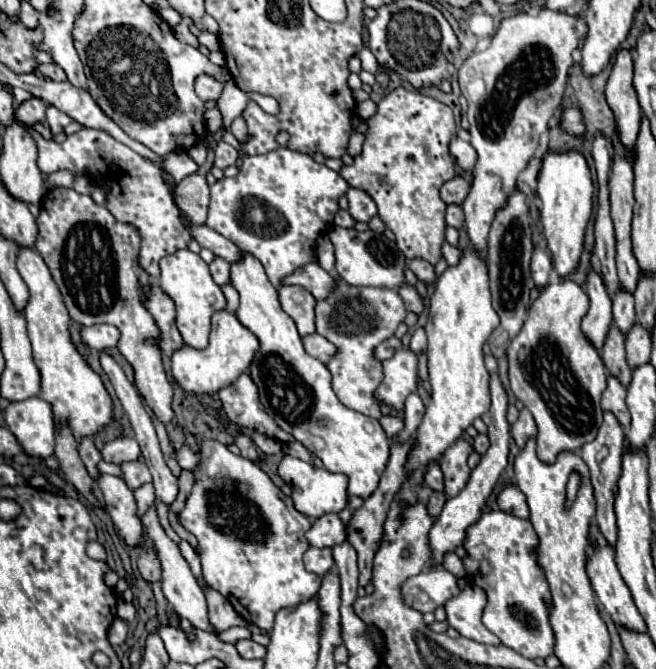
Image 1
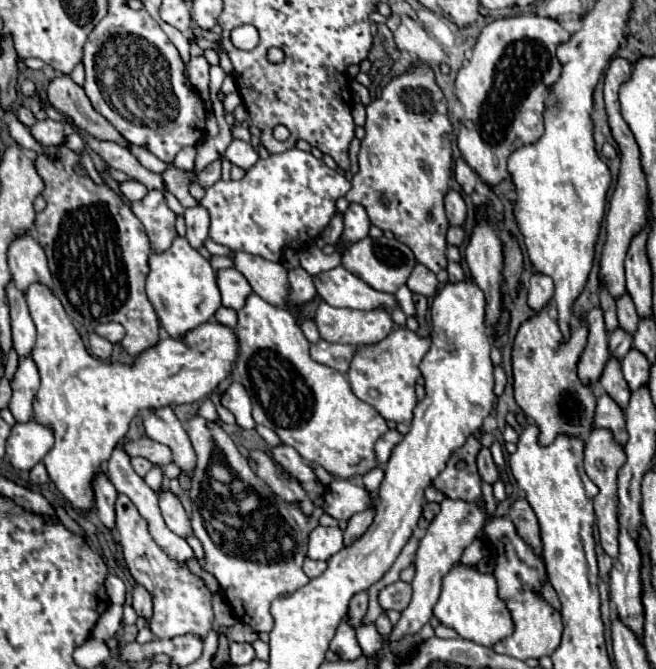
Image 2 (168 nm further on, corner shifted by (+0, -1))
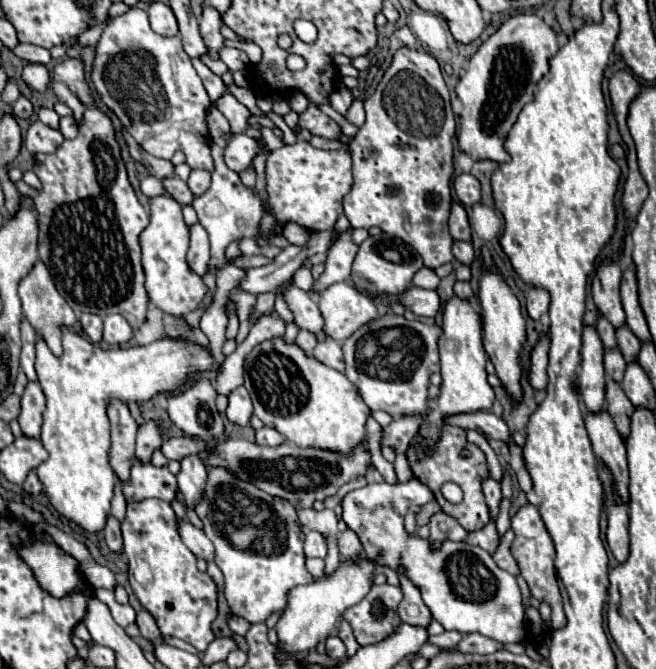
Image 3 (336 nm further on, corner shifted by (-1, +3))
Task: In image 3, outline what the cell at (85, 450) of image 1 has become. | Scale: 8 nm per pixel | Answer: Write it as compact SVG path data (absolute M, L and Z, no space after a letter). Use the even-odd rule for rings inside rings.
M108 515L106 527L102 529L104 539L112 551L122 551L122 535L120 535L120 521L114 515Z

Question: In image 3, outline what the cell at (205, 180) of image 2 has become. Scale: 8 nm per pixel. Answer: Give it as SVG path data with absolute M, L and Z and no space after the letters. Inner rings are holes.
M194 169L188 177L188 187L192 189L194 195L202 195L210 187L210 171L206 169Z

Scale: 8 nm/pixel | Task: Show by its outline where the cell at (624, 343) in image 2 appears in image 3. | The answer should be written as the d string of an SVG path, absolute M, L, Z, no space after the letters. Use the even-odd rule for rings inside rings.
M618 347L606 349L606 353L604 353L604 367L606 367L606 375L620 383L620 377L624 375L624 369L626 369L626 359L620 353Z

